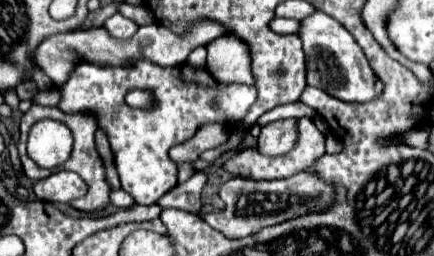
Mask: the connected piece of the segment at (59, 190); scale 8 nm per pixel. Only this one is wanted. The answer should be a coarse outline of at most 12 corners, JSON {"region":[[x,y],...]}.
{"region":[[59,170],[35,180],[41,202],[71,204],[87,184],[75,172]]}

